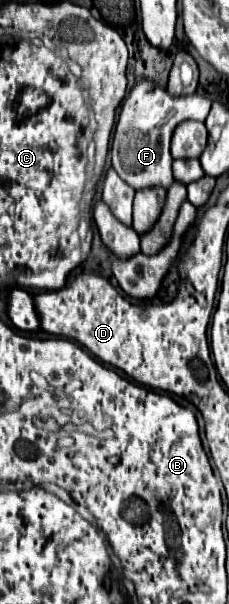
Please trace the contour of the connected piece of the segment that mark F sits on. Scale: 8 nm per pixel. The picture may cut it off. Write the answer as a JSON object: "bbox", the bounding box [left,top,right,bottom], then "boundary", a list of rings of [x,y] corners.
{"bbox":[111,79,211,191],"boundary":[[[137,79],[135,87],[129,91],[121,105],[119,121],[115,125],[111,161],[117,175],[135,191],[149,187],[169,189],[169,185],[175,181],[171,173],[173,157],[169,153],[173,131],[181,121],[205,121],[209,109],[211,101],[207,97],[201,97],[197,93],[189,97],[171,97],[157,83],[149,79]]]}

